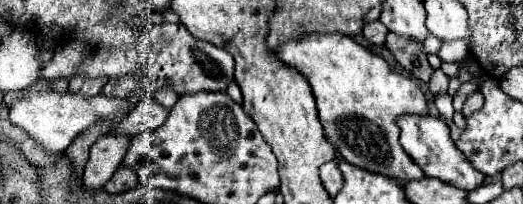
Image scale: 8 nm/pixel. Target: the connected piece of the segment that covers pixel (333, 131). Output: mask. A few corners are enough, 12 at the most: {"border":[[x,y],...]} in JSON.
{"border":[[340,33],[274,49],[350,165],[424,177],[394,117],[424,93]]}

